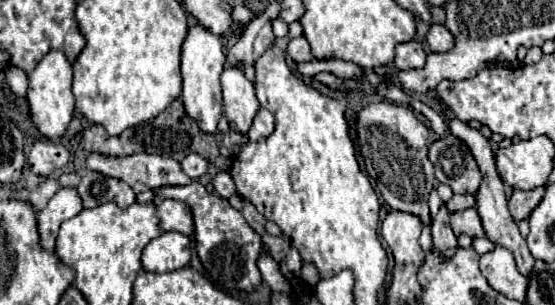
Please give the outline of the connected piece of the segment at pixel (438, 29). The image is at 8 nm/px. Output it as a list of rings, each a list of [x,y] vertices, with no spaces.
[[[431,24],[427,34],[427,44],[431,52],[447,52],[453,48],[453,34],[445,24]]]

